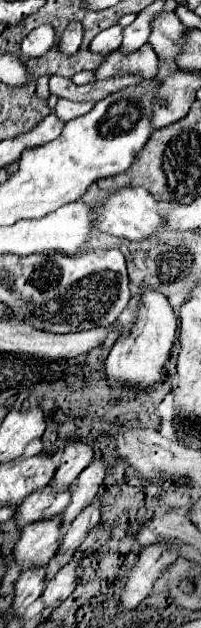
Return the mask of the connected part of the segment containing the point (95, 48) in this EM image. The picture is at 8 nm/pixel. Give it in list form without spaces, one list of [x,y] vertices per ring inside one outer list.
[[[115,25],[115,27],[109,27],[105,31],[101,31],[89,45],[89,51],[91,53],[97,53],[97,55],[109,55],[111,51],[115,51],[119,45],[121,45],[121,31],[123,27],[121,25]]]

